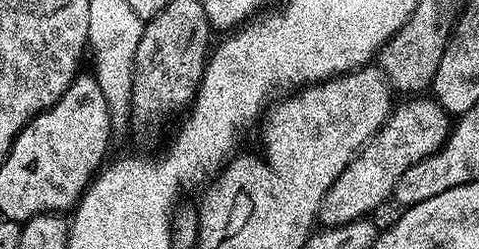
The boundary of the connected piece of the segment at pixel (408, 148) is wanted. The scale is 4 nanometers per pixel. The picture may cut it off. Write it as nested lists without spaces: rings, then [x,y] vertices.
[[[408,98],[405,100],[408,101],[401,108],[400,105],[393,107],[392,115],[388,117],[388,121],[360,149],[359,156],[350,162],[350,166],[346,166],[346,170],[342,174],[338,174],[334,186],[330,186],[326,198],[322,198],[318,220],[323,227],[337,228],[355,220],[365,219],[369,214],[372,214],[368,212],[374,211],[384,199],[387,201],[391,197],[392,188],[398,182],[398,178],[402,178],[402,174],[406,174],[406,170],[410,170],[410,166],[414,166],[414,162],[422,162],[422,158],[433,156],[448,140],[450,116],[445,112],[443,106],[431,98]]]

